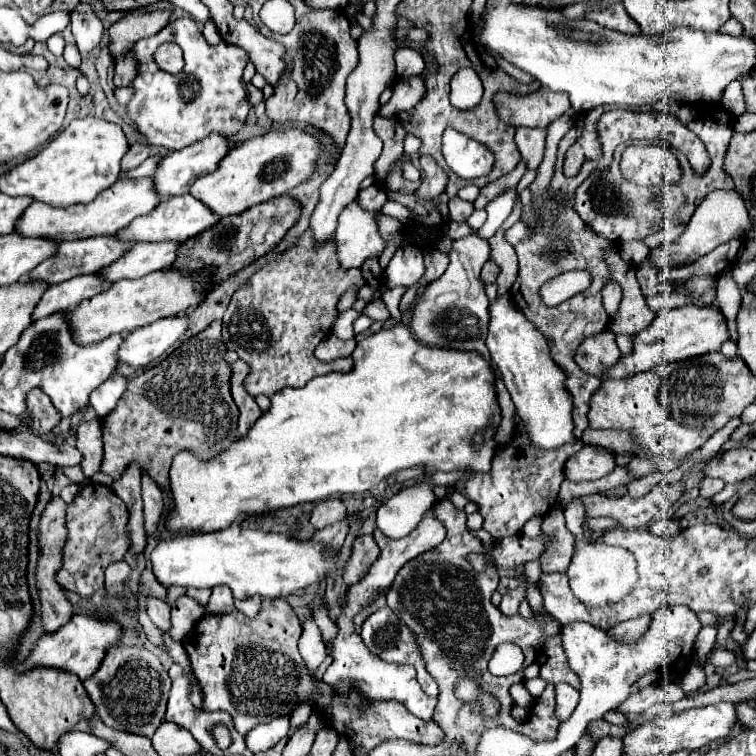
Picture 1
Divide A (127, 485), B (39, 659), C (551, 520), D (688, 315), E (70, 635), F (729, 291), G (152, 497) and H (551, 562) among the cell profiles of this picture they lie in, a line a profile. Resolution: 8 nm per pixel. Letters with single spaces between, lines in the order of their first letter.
A
B E
C H
D
F
G

